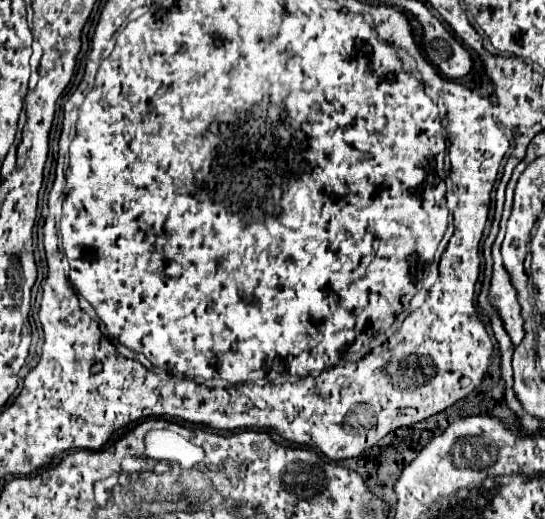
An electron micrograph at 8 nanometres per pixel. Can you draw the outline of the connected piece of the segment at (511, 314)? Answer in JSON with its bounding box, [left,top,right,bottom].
[490,226,524,346]

